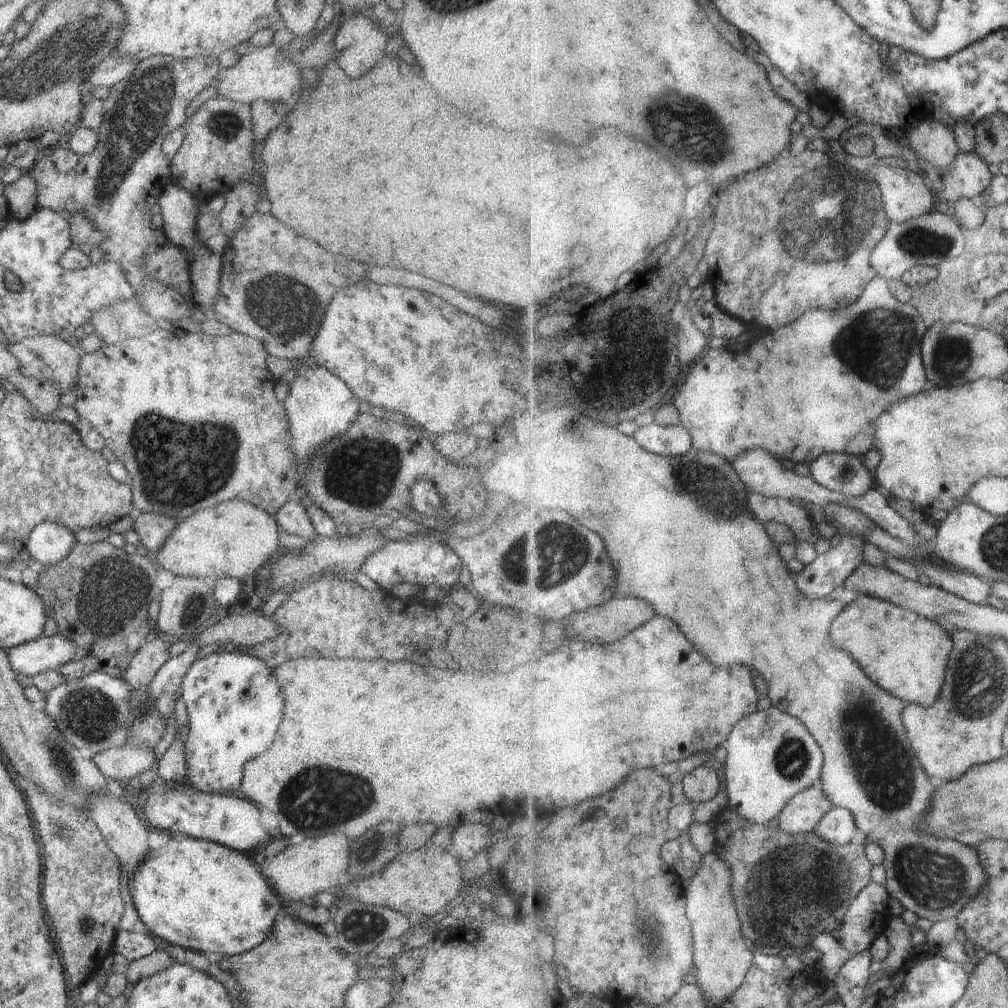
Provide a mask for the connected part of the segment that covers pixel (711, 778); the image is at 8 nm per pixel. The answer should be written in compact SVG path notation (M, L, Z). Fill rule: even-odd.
M704 764L686 774L683 782L684 792L689 801L699 804L714 800L722 790L724 779L721 772L715 767L708 767L707 764Z

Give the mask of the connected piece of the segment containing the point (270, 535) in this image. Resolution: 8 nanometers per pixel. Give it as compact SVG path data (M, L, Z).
M243 500L222 502L206 510L196 512L177 524L176 528L166 538L164 546L158 548L151 557L160 570L168 570L176 577L195 577L215 581L216 579L234 578L240 580L256 574L262 564L275 557L279 550L278 523L273 515L257 506Z

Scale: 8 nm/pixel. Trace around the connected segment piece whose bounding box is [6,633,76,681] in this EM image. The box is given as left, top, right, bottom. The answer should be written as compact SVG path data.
M56 633L8 649L6 654L12 669L22 673L28 681L46 670L56 671L57 666L74 656L75 649L68 638Z

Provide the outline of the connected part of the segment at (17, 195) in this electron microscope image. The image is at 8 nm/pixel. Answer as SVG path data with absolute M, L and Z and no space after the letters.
M28 173L3 188L10 215L16 220L26 220L37 209L38 184Z

